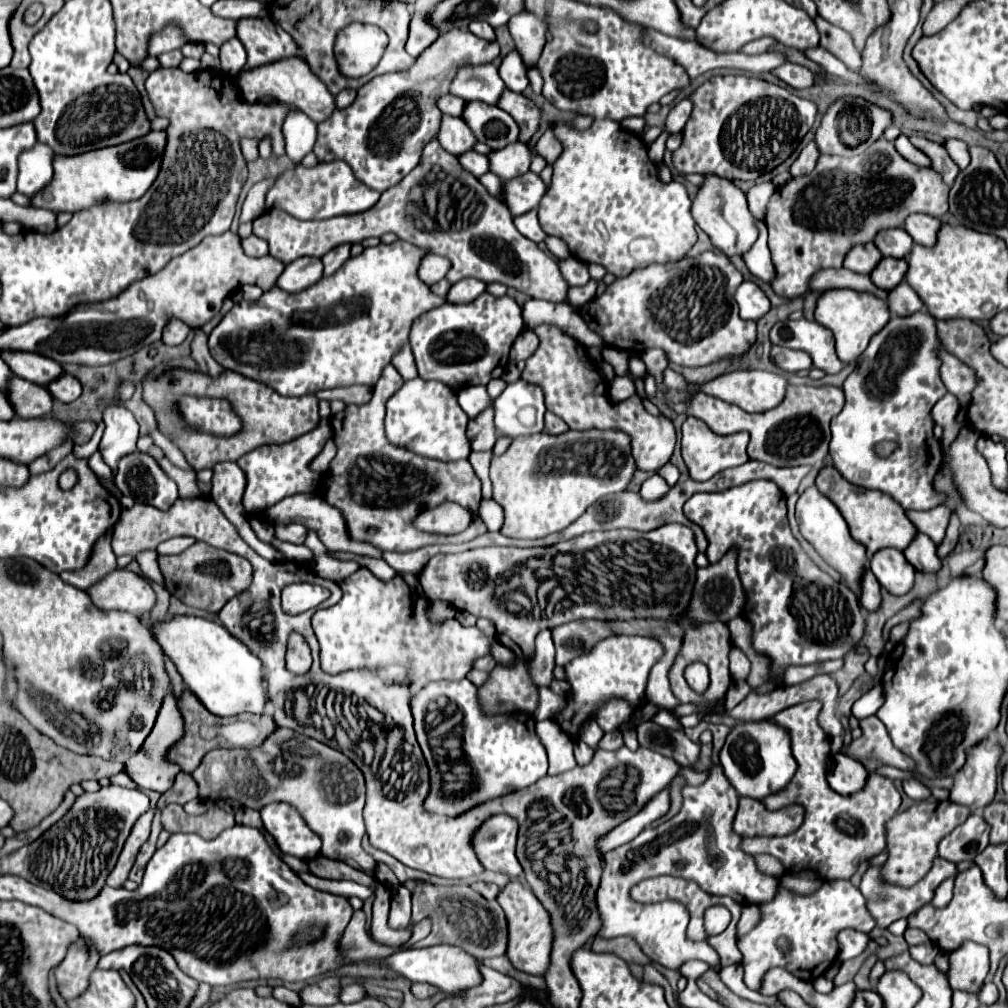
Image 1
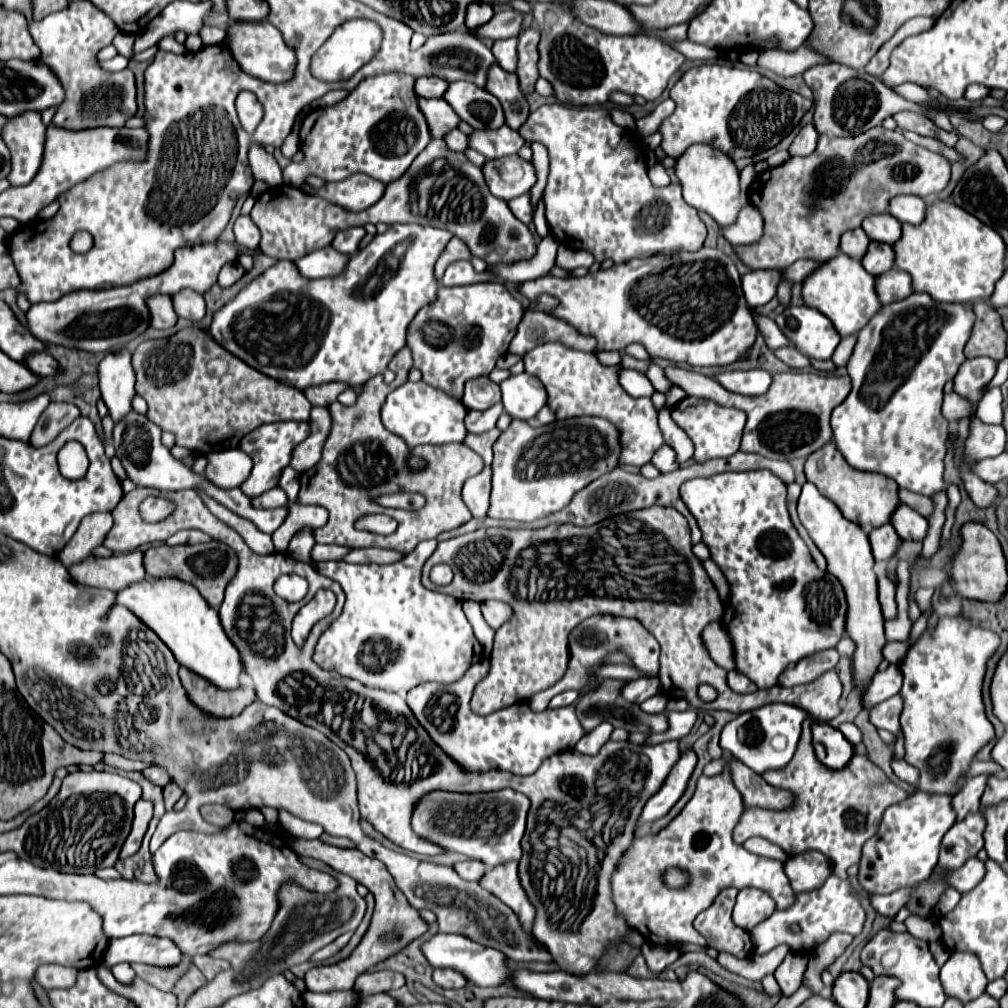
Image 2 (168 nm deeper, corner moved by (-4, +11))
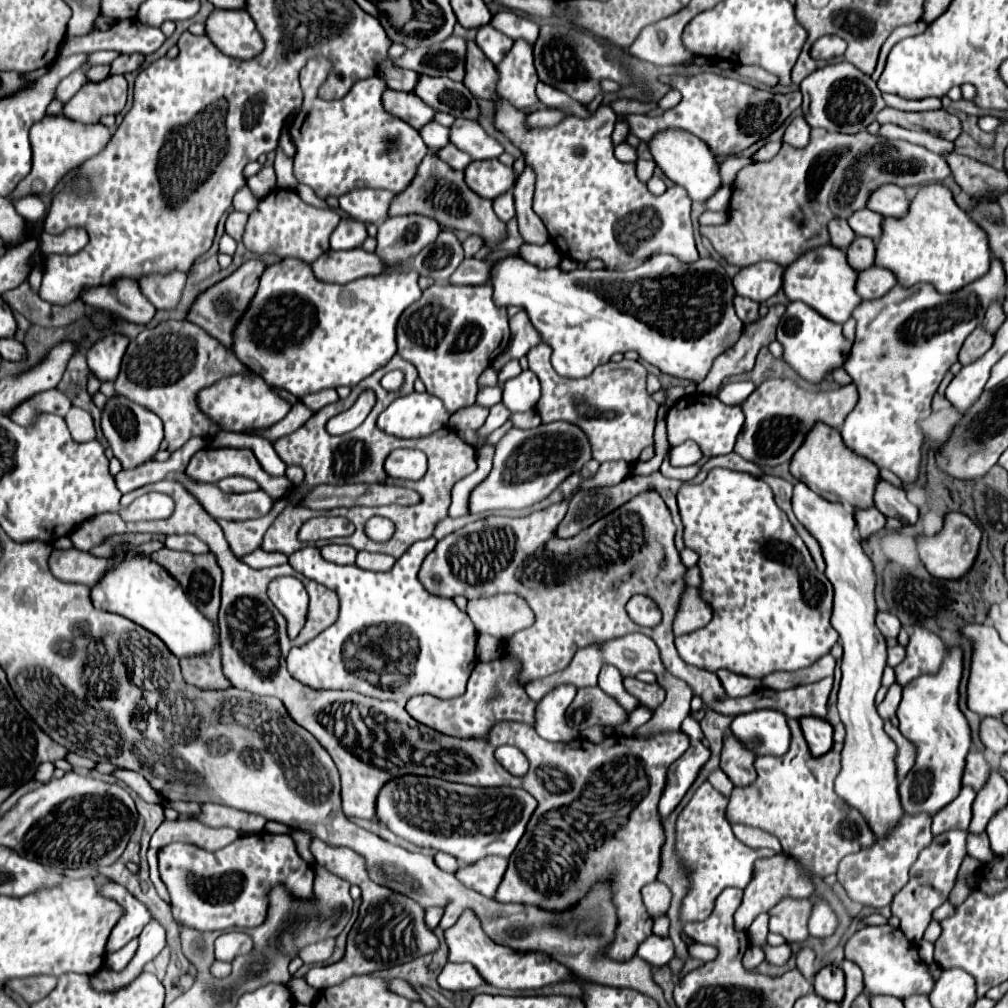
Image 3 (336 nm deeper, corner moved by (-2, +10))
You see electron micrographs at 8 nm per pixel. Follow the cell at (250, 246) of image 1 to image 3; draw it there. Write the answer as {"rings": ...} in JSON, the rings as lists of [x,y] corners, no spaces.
{"rings":[[[231,211],[227,221],[225,221],[225,233],[231,235],[235,241],[241,241],[243,235],[243,227],[247,223],[247,215],[239,213],[239,211]]]}

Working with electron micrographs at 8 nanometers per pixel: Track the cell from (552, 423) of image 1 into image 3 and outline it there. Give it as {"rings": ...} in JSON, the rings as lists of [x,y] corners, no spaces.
{"rings":[[[535,411],[513,413],[513,415],[511,415],[511,421],[513,421],[513,425],[519,427],[519,429],[535,429],[535,427],[541,423],[541,419],[539,419],[539,415],[537,415]]]}

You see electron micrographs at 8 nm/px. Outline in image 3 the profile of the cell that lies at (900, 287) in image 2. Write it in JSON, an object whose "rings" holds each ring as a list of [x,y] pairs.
{"rings":[[[871,267],[865,269],[863,273],[859,273],[859,281],[857,281],[857,291],[859,297],[863,299],[877,299],[883,297],[891,287],[895,287],[895,275],[883,267]]]}

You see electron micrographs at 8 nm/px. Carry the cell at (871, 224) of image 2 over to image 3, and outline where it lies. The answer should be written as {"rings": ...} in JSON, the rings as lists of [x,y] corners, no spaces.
{"rings":[[[861,209],[859,213],[853,213],[847,219],[849,227],[855,231],[855,235],[863,235],[863,237],[871,237],[873,241],[877,241],[881,237],[881,223],[883,217],[875,211],[869,209]]]}

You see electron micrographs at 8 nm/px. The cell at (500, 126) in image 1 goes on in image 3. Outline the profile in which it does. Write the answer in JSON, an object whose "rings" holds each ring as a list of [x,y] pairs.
{"rings":[[[419,75],[419,85],[415,85],[415,95],[431,105],[435,111],[451,113],[453,117],[477,119],[477,101],[471,91],[457,81],[447,77],[427,77]]]}

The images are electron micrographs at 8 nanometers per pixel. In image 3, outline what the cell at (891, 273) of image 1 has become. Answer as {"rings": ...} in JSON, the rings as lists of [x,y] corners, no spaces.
{"rings":[[[855,237],[847,247],[847,263],[855,271],[869,269],[875,261],[875,243],[869,237]]]}

